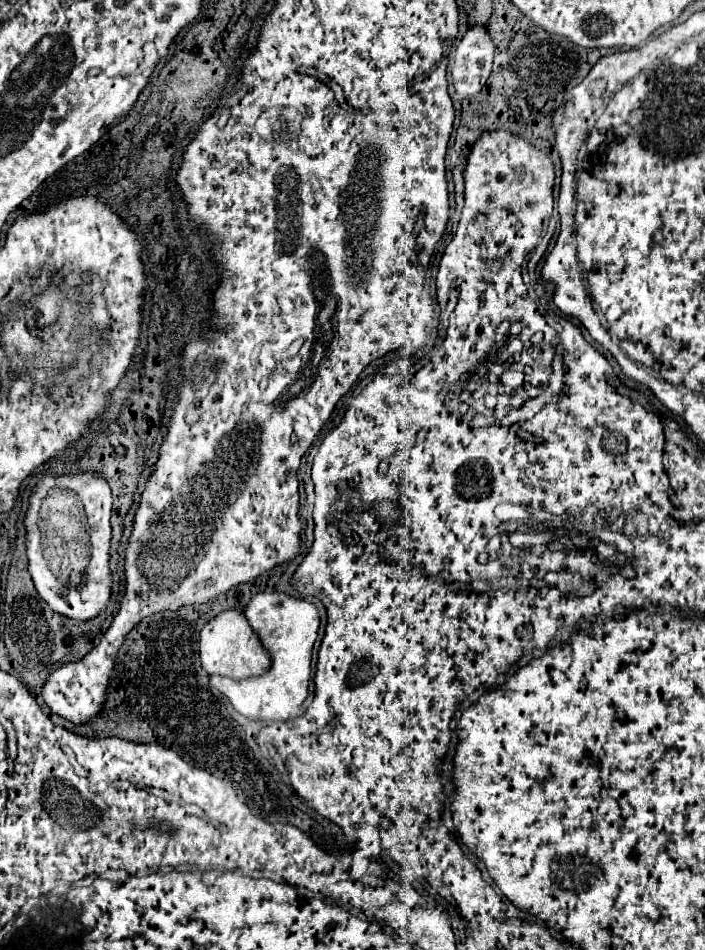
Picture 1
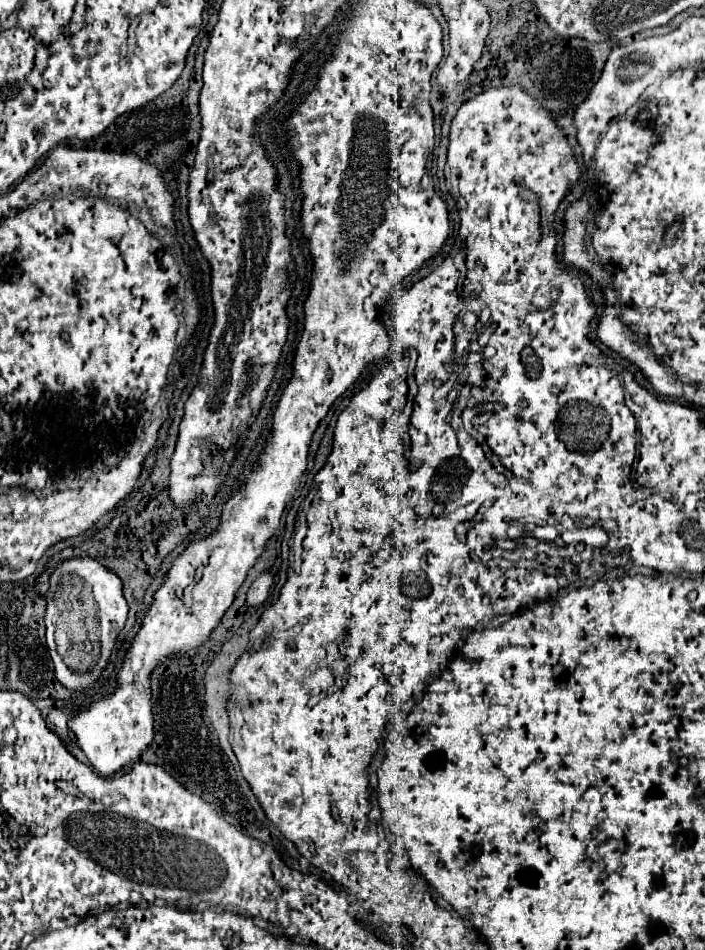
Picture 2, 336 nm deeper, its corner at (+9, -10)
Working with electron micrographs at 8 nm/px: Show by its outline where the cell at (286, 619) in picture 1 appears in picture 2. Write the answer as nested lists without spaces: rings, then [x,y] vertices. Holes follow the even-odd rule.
[[[261,575],[261,577],[257,577],[257,579],[253,581],[253,585],[249,587],[249,591],[247,591],[247,599],[245,599],[247,607],[259,607],[259,605],[267,599],[271,583],[273,583],[271,575]]]

